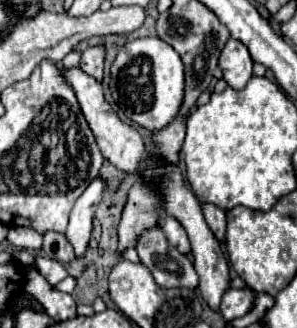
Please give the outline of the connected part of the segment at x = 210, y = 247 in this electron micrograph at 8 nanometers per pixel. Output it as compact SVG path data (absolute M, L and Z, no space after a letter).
M74 66L74 68L62 68L62 76L66 78L66 82L72 86L78 102L80 102L80 108L84 112L84 118L90 126L90 130L94 132L96 136L96 142L104 154L106 160L110 160L118 170L126 172L126 174L134 174L138 176L144 184L148 186L156 186L156 192L160 196L160 204L162 204L162 210L168 214L168 216L174 216L188 232L188 238L190 238L190 244L192 244L192 256L194 256L194 268L200 276L200 292L202 292L202 298L210 304L210 308L218 310L220 306L220 298L224 294L224 290L230 286L230 274L228 274L228 264L226 264L226 258L222 254L222 248L216 240L216 236L212 234L212 230L208 228L206 220L204 220L204 214L202 214L202 206L198 202L198 198L194 196L194 192L190 190L190 186L184 182L184 176L182 176L182 170L180 166L176 164L168 164L162 156L158 154L148 154L146 150L146 144L142 140L142 134L122 122L118 118L118 114L114 112L114 108L110 106L110 102L104 98L104 86L100 80L88 76L80 66Z

